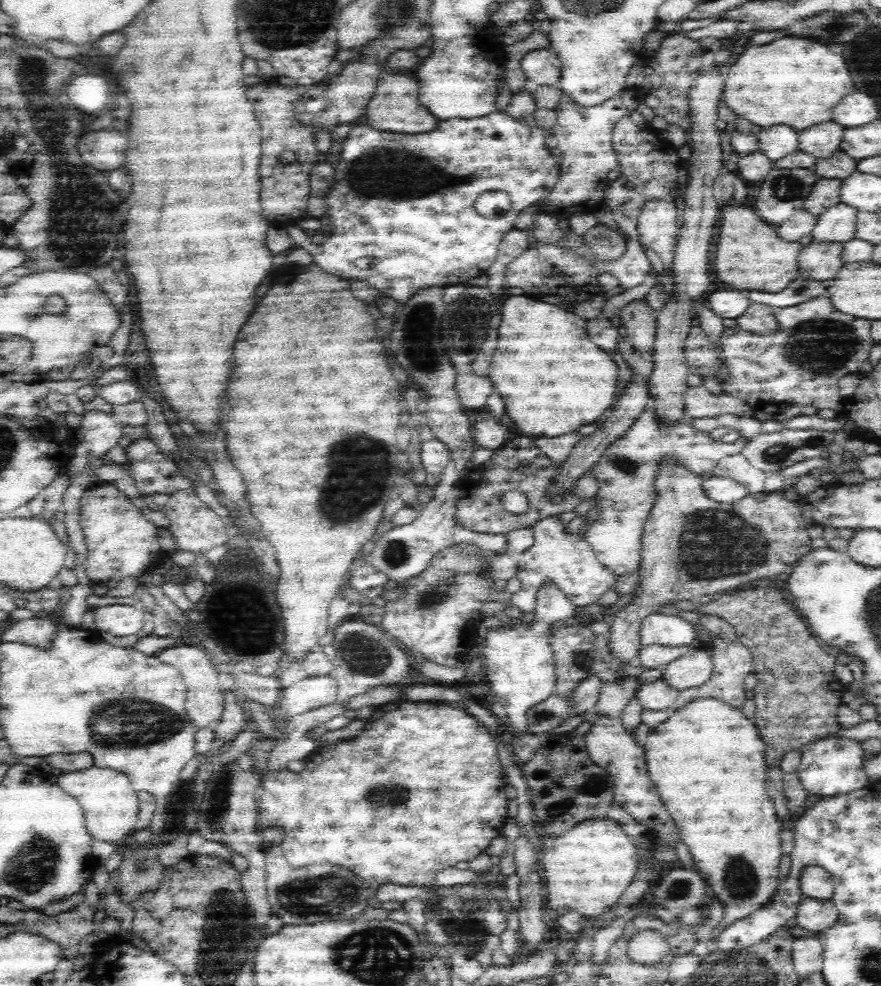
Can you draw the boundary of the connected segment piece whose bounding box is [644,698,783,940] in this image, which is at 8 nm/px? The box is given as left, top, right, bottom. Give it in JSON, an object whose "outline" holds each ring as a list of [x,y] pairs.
{"outline":[[[699,698],[685,704],[681,709],[678,709],[672,716],[662,723],[661,725],[650,730],[647,741],[644,745],[646,766],[648,766],[648,776],[652,780],[652,784],[656,786],[670,818],[674,820],[678,832],[680,832],[680,838],[682,842],[690,848],[690,854],[694,860],[695,866],[698,866],[698,873],[702,876],[702,879],[706,882],[706,885],[710,891],[710,897],[720,899],[720,902],[724,906],[724,918],[719,925],[713,929],[710,940],[715,940],[719,937],[719,934],[734,922],[747,918],[750,914],[755,913],[758,908],[762,909],[767,907],[770,903],[776,891],[778,890],[779,872],[778,864],[780,857],[783,855],[780,845],[780,831],[782,825],[777,817],[772,800],[768,798],[766,794],[766,770],[767,764],[765,761],[766,743],[760,736],[759,730],[751,719],[746,717],[739,708],[730,706],[727,702],[718,700],[717,698]]]}

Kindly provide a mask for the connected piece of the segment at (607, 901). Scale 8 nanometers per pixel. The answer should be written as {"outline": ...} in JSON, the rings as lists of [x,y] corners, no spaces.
{"outline":[[[584,820],[578,826],[568,829],[562,836],[552,839],[550,849],[540,852],[539,870],[544,872],[544,896],[548,900],[547,907],[562,915],[570,910],[578,910],[586,917],[598,917],[612,906],[632,883],[636,870],[638,870],[638,851],[636,846],[628,839],[622,826],[614,820]]]}

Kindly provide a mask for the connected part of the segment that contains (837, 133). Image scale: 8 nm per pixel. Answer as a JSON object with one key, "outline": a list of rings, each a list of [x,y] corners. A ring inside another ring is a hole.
{"outline":[[[824,122],[800,132],[800,150],[816,157],[830,158],[840,150],[840,142],[844,136],[844,126],[836,122]]]}

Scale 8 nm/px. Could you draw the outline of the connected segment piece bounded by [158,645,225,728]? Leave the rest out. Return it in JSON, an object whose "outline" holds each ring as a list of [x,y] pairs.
{"outline":[[[192,645],[172,646],[161,650],[158,658],[162,662],[174,664],[180,670],[186,686],[186,696],[188,696],[185,700],[186,710],[188,710],[188,716],[194,722],[194,726],[206,728],[218,723],[225,707],[225,690],[220,688],[218,671],[212,664],[212,660],[208,658],[204,648]]]}

